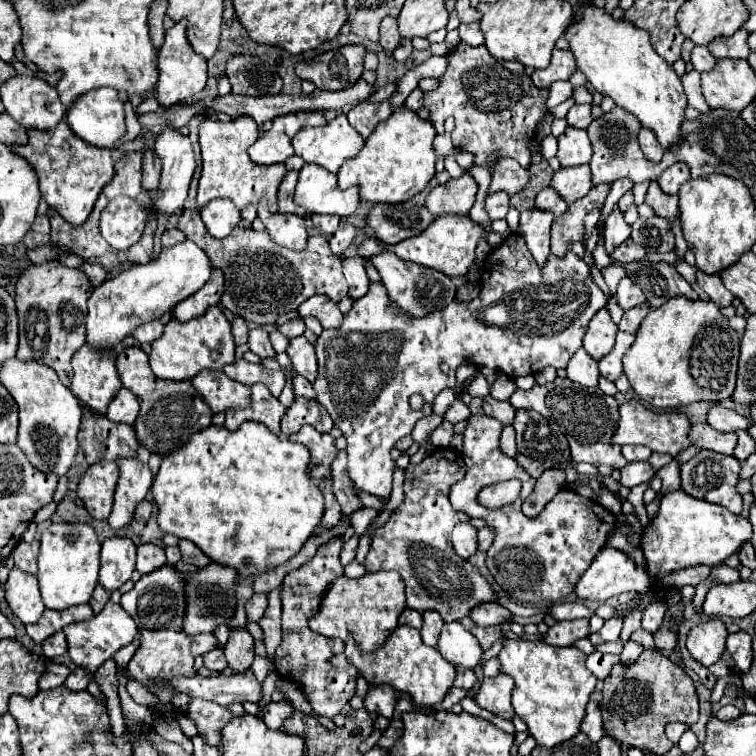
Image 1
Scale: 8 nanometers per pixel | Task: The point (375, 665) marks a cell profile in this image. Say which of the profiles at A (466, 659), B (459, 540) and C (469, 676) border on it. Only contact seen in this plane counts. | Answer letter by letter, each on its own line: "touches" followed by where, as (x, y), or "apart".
A: touches (444, 657)
B: apart
C: touches (455, 675)

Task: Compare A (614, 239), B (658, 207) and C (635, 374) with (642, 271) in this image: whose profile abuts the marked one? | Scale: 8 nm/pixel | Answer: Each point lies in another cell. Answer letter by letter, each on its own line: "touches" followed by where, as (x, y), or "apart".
A: apart
B: apart
C: touches (675, 296)

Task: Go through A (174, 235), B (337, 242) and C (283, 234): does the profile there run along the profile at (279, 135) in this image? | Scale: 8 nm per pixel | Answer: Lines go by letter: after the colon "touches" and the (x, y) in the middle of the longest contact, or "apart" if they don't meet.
A: apart
B: apart
C: apart

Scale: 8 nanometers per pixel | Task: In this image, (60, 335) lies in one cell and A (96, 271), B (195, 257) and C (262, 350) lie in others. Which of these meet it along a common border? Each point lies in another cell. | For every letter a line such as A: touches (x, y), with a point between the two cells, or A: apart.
A: touches (86, 276)
B: touches (85, 316)
C: apart

